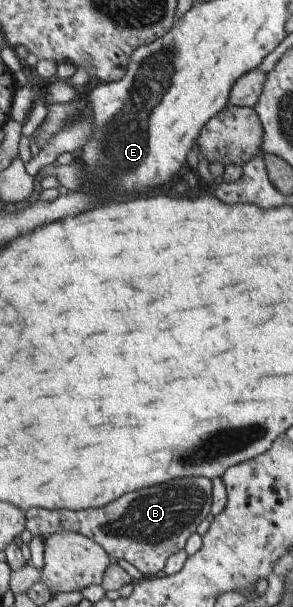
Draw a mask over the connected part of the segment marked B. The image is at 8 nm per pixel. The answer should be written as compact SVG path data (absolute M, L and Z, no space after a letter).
M175 478L122 495L100 508L73 511L31 508L25 511L26 528L43 541L61 532L83 534L95 540L111 557L131 563L144 577L155 577L163 571L167 557L185 547L189 536L213 510L213 485L213 480L207 478Z

